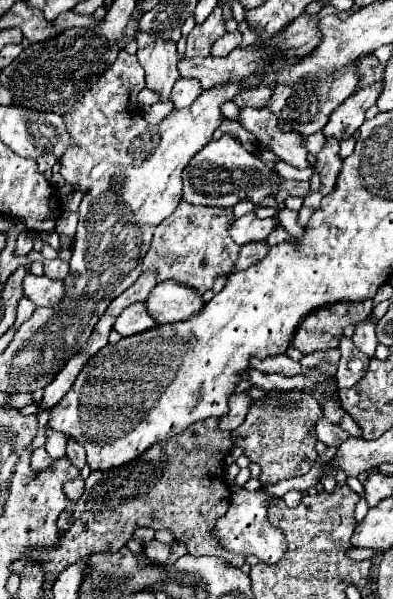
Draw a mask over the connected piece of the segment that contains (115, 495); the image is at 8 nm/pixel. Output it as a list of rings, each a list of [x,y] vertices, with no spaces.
[[[206,418],[192,424],[184,434],[154,444],[140,458],[120,468],[92,472],[86,480],[82,500],[78,500],[72,510],[70,518],[74,522],[64,532],[62,544],[44,552],[30,550],[30,556],[40,560],[46,582],[86,554],[120,550],[132,538],[136,526],[154,530],[166,528],[176,540],[186,542],[190,554],[222,556],[232,566],[240,568],[246,562],[246,556],[224,552],[210,536],[216,518],[226,514],[230,504],[230,488],[222,476],[222,458],[230,448],[230,432],[218,430],[218,418]]]

